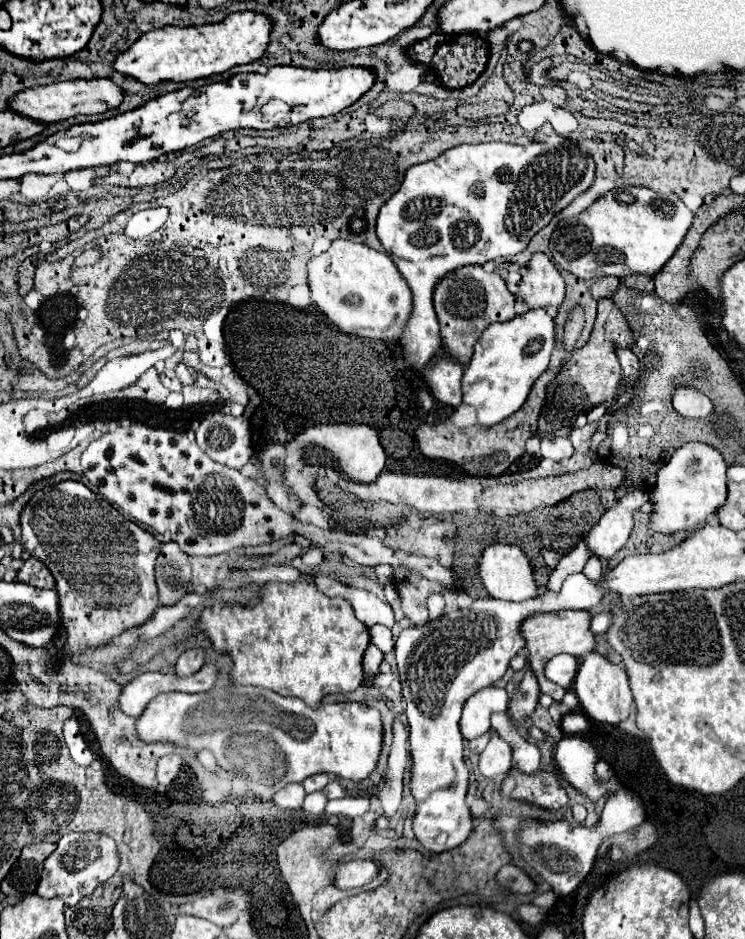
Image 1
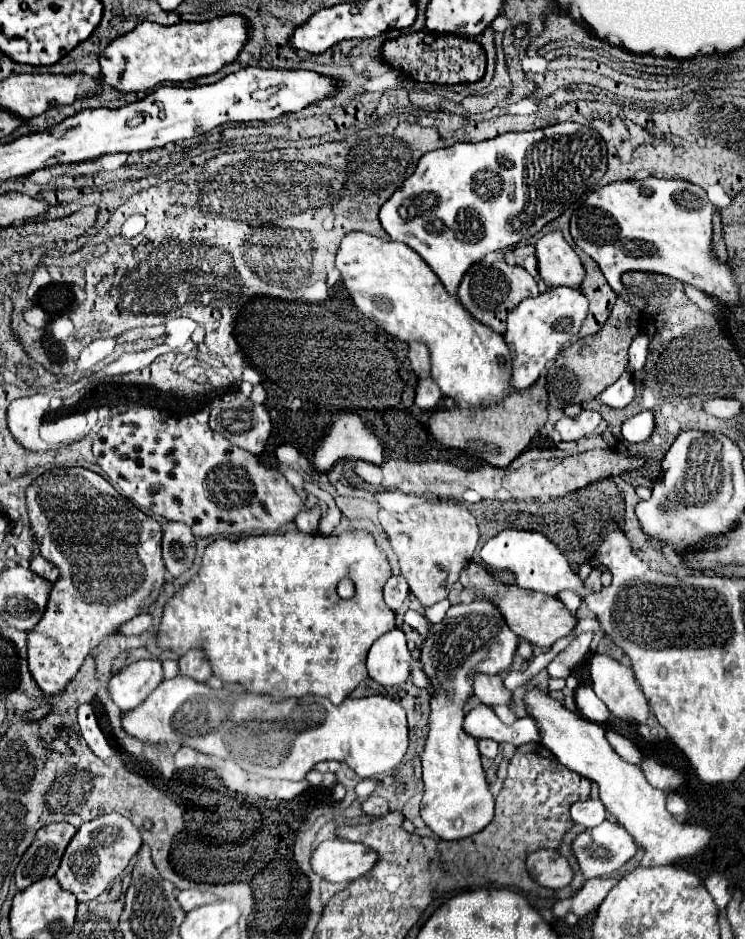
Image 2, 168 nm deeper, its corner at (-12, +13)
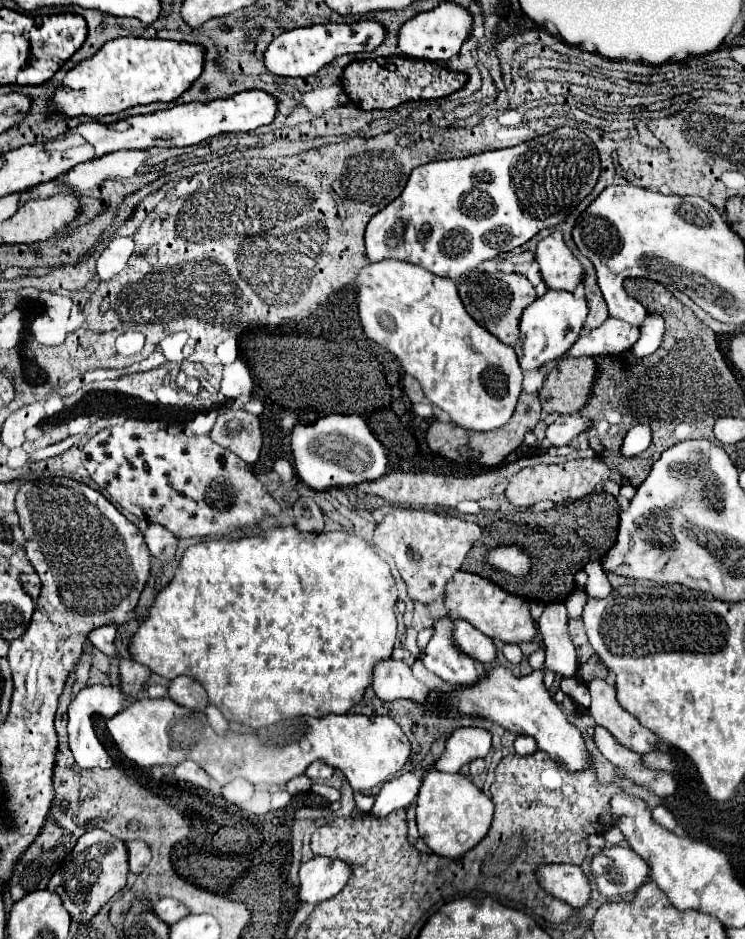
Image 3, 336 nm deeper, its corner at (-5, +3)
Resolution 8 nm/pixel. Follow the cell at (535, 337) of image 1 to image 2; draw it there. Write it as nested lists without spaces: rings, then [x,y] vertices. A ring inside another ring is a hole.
[[[553,287],[537,297],[525,299],[521,301],[507,317],[507,333],[505,333],[505,341],[511,345],[515,359],[513,359],[513,379],[511,379],[511,389],[513,391],[521,391],[531,387],[547,369],[547,365],[557,357],[557,353],[573,339],[573,335],[579,333],[585,317],[587,317],[587,309],[589,309],[589,301],[587,297],[579,291],[579,289],[571,289],[571,287]]]

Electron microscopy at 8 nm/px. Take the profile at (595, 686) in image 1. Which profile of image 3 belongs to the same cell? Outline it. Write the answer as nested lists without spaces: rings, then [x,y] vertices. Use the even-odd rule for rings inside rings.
[[[592,679],[588,683],[588,689],[592,695],[592,705],[588,711],[594,717],[596,725],[610,729],[610,733],[622,745],[634,749],[640,755],[646,755],[654,749],[660,739],[650,729],[642,727],[634,715],[626,713],[622,705],[618,705],[614,685],[608,685],[604,679]]]

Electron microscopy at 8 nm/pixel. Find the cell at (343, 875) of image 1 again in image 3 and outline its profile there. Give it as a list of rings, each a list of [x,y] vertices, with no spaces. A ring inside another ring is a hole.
[[[312,857],[300,867],[300,899],[306,903],[320,903],[336,893],[352,877],[352,867],[346,861],[332,857]]]

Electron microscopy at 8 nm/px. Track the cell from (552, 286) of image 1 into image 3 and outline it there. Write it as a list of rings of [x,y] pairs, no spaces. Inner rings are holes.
[[[558,231],[538,243],[536,261],[548,289],[574,291],[582,283],[582,265],[566,247]]]

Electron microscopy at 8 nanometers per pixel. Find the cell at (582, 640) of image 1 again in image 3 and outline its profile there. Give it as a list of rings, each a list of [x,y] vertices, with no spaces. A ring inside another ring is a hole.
[[[458,571],[454,579],[446,585],[446,609],[450,615],[466,619],[474,627],[478,627],[482,633],[486,633],[492,639],[500,639],[504,643],[530,643],[536,639],[536,621],[530,615],[530,603],[524,597],[512,595],[504,591],[500,585],[492,583],[490,579],[470,573],[470,571]]]

